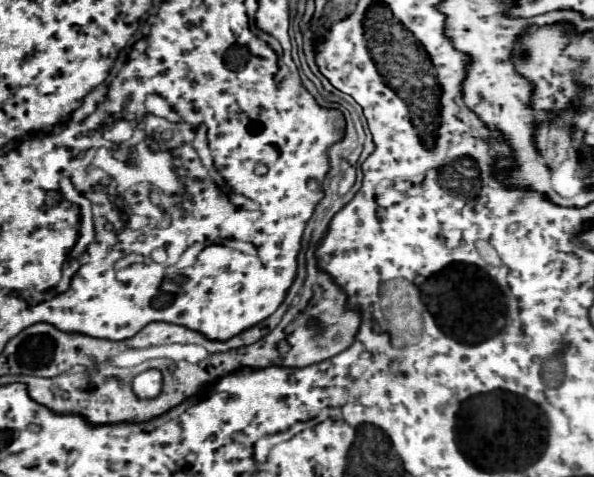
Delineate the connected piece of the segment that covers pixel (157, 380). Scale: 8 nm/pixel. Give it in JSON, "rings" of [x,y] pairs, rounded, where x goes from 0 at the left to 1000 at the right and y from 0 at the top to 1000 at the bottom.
{"rings":[[[247,776],[222,799],[222,818],[236,836],[259,834],[271,820],[273,792],[268,776]]]}

